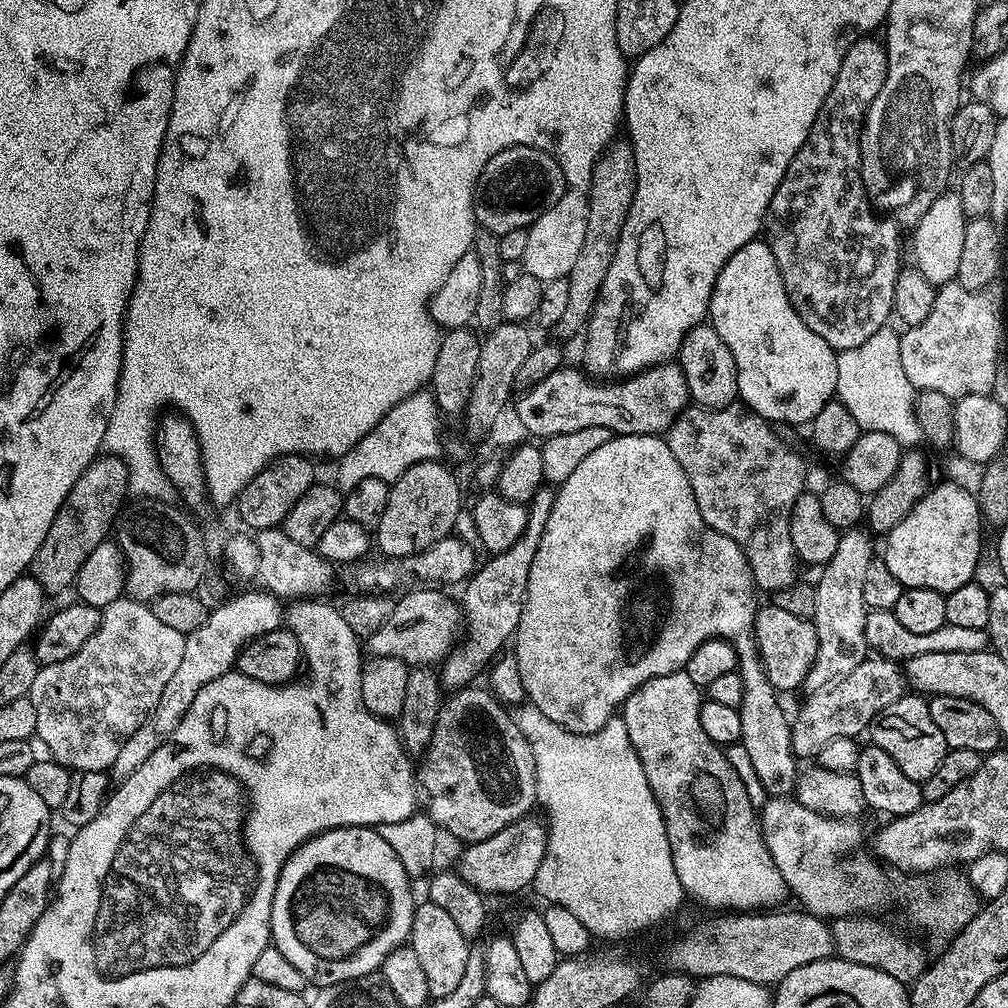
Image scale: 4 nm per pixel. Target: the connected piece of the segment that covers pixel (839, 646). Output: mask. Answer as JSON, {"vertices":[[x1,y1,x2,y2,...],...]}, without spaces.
{"vertices":[[848,530,841,535,834,558,830,558,819,569,820,577,815,577,814,580,816,593,811,621,818,634,818,654,802,685,803,691,806,690,805,693,808,694,846,678,846,674,850,674,850,670,863,662,870,652,864,634,864,623,870,609,862,598,862,586,874,552,871,542,868,541,869,533,860,531]]}

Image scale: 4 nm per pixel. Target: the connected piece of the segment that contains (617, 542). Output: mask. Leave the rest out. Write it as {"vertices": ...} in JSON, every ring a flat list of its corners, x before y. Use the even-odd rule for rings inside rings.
{"vertices":[[613,435,610,442,606,442,606,446,601,446,598,450,594,450,586,457,582,463,574,469,574,474,570,474,570,478,566,478,566,482,562,482,555,489,556,497,554,498,554,506,550,510,550,518,546,518,546,530,542,530,542,542,538,546,538,554,534,554,534,562,530,562,530,578,528,579,528,597,524,599,524,609,522,610,522,618,516,627,516,635,514,637,514,645,516,644,516,652,514,659,518,662,518,674,522,674,522,686,524,687,524,695,527,703,538,709,546,718,550,718,550,722,554,722,559,728,565,732,571,732,574,736,591,736,593,732,599,732,600,728,606,726,606,722,613,719,621,711,626,698,630,698,630,694,634,694,634,690,638,686,642,686,646,682,650,682,650,678,658,678,662,674,670,674,671,672,681,671,687,665,688,659,694,654,694,650,698,650,698,646,702,646,702,642,723,638,732,641,736,645,736,654,738,657,738,668,744,678,744,704,740,707,740,717,742,718,742,730,744,735,742,743,746,754,750,754,750,763,754,766,754,774,758,774,758,782,762,782,765,793,772,798,788,798,796,791,798,781,798,763,797,757,792,751,792,726,790,716,784,713,784,708,779,704,778,693,776,687,770,682,770,678,766,678,764,673,764,664,760,660,760,652,756,649,756,637,753,635,756,627,756,609,758,607,757,589,752,582,752,571,746,562,746,558,742,554,742,550,730,538,726,538,726,534,718,534,718,530,714,530,706,522,706,518,702,518,702,510,698,510,698,502,694,502,694,490,690,490,690,478,686,478,686,470,682,470,682,466,678,466,678,458,674,458,674,454,670,450,667,439,663,435,658,436,618,436]]}

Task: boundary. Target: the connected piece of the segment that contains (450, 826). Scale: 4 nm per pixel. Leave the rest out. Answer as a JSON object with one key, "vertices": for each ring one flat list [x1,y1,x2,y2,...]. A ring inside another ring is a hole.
{"vertices":[[469,686,453,691,452,696,443,701,440,705,440,713,438,714,438,726,434,726,434,738,432,744,425,753,424,765,419,765,418,780,422,785,422,792,428,795,428,809,426,815,436,824,441,833,449,832,456,840,461,840,461,845,477,844,486,838,490,838,494,834,498,834,498,830,502,830,506,826,510,826,515,820,520,820,523,816,529,815,533,811,536,804,536,767,534,766,534,754,530,750,530,746,526,742,526,738,522,734,522,730,518,730,515,719,507,712,505,705,501,704,491,691,485,690,483,687]]}

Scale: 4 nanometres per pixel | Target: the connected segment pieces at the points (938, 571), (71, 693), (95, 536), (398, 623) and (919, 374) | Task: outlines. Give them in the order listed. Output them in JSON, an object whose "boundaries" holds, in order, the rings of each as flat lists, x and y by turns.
{"boundaries":[[[947,482,929,487,924,497,916,503,894,526,894,530,886,533,888,540,884,544,882,559,886,566,890,566,890,574,898,578,898,582,905,588,925,588,926,590,938,590,945,594,958,590,958,586,966,586,973,583,976,572,976,563,980,560,980,524,982,525,982,509,979,499,973,493,962,490,962,486,954,486]],[[121,598,103,608,98,630,90,634,86,646,82,646,78,654,70,654,66,662,43,665,34,678,30,695,34,711,38,713,36,735,50,746,53,760,76,772,111,769,114,758,118,758,118,750,122,750,122,742,146,722,154,706,158,706,166,682,170,682,174,670,182,663,182,650,186,650,184,637,154,618,147,603]],[[101,454,90,462,90,466,86,466,86,470,82,470,82,478,78,478,70,494,66,494,66,502,62,502,54,522,50,522,46,542,42,542,32,560,31,575,43,585,45,593,60,592,75,585,82,562,86,562,94,546,113,531,116,517,126,503,124,495,129,495,129,492,128,467,120,456]],[[420,586,415,590,408,590,404,597,399,597,394,606,394,614,386,618,384,625,374,634,367,637,366,648,372,656,385,656,386,658,398,658,412,668,427,668,439,665,448,659,450,653,457,647,456,635,462,632,462,608,447,596,447,591,437,590,432,586]],[[958,283,941,284,937,287,934,304,930,306,930,314,920,324,913,324,903,329,900,338,900,357,902,358,902,370,906,370,906,378,910,378,913,389,925,392,926,390,938,390,938,394,946,394,950,398,962,396,982,396,991,393,992,384,998,380,996,374,996,359,1000,356,1000,316,996,313,994,300,987,296,984,290,971,292,966,286]]]}

